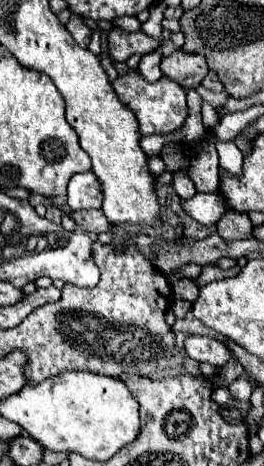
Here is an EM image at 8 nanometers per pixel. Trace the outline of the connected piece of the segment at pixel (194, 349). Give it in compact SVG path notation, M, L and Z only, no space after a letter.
M188 336L184 340L184 352L196 362L208 362L216 368L222 368L230 360L230 350L226 344L206 336Z

